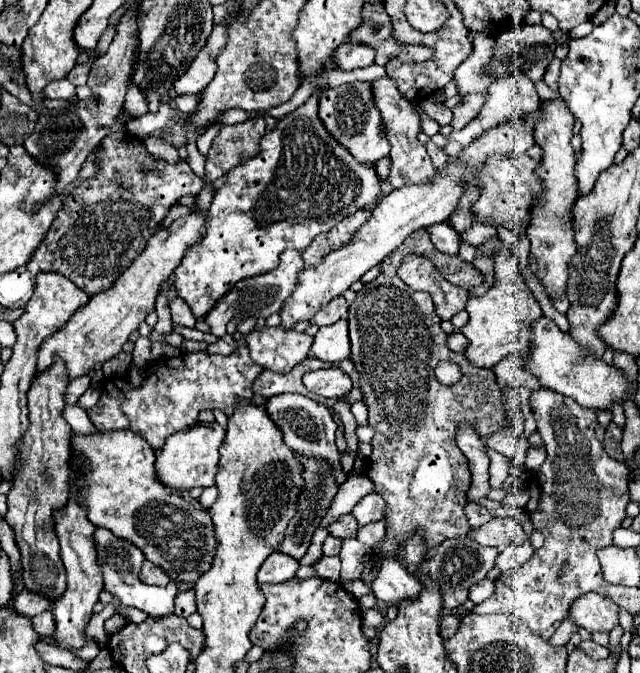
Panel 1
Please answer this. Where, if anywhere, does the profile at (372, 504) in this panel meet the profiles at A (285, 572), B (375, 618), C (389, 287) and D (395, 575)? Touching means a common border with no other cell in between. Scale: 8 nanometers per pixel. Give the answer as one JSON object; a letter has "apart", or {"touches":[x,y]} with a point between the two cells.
{"A":"apart","B":"apart","C":{"touches":[383,499]},"D":"apart"}

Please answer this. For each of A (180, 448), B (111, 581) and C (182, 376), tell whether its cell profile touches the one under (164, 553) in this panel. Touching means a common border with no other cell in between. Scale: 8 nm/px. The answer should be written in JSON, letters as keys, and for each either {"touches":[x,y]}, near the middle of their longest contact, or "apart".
{"A":{"touches":[161,480]},"B":{"touches":[123,539]},"C":{"touches":[131,431]}}

